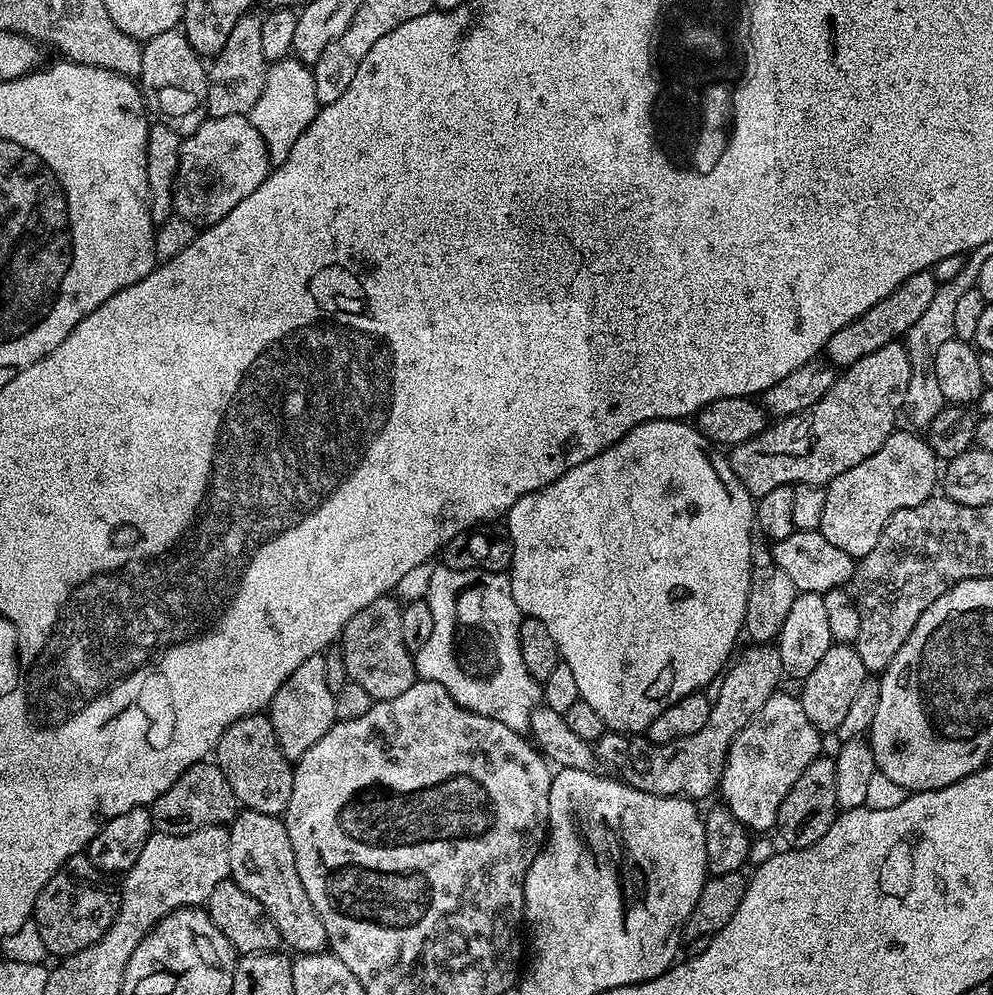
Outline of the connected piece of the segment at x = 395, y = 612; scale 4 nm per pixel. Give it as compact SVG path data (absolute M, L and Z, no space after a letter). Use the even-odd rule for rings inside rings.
M391 595L374 598L370 606L362 606L362 610L358 610L358 614L354 614L350 622L346 622L338 641L338 647L342 650L346 662L346 674L349 681L363 686L371 694L373 701L398 698L398 694L410 690L410 686L418 679L414 654L406 650L406 642L402 642L402 614L400 613L402 604L401 601L392 599Z

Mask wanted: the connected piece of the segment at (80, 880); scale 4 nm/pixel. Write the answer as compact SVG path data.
M81 854L68 859L56 871L54 878L50 878L50 882L46 882L42 894L38 894L34 919L42 934L42 942L46 942L46 950L49 954L56 958L72 956L78 950L86 950L86 946L98 942L98 938L102 938L102 934L106 934L106 930L110 930L120 909L120 894L117 885L115 883L112 885L108 880L111 879L100 869L94 867L88 861L87 855Z

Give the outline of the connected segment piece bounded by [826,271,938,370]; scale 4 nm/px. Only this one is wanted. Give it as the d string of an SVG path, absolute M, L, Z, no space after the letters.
M931 271L910 274L910 278L898 290L886 294L882 302L878 302L866 314L854 318L842 330L838 330L828 340L826 349L827 363L843 370L849 368L858 358L866 358L866 354L874 354L874 350L882 350L882 346L897 343L907 337L910 326L930 310L930 301L934 299L938 281Z

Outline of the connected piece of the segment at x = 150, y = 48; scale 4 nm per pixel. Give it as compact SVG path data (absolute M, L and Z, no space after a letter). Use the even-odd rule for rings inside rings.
M176 28L154 34L154 38L143 41L140 53L142 70L138 77L138 87L147 111L182 138L194 134L194 130L198 130L198 126L209 119L208 68L205 61L194 50L194 46L190 46L183 31Z

